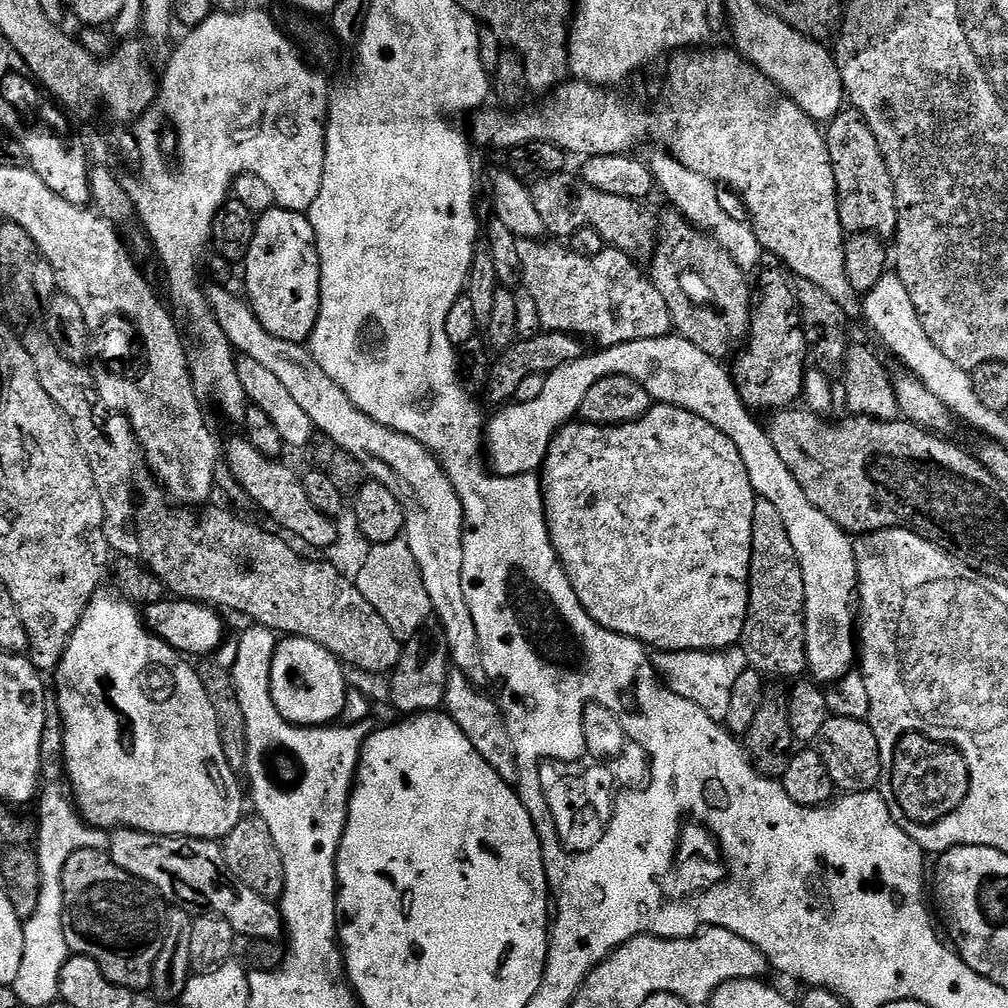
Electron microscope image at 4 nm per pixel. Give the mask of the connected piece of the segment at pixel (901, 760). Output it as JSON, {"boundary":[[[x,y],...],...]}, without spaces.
{"boundary":[[[907,732],[896,743],[890,759],[892,759],[890,804],[901,817],[905,816],[908,824],[937,824],[942,818],[946,818],[946,814],[958,810],[958,806],[962,806],[962,802],[968,797],[970,790],[968,763],[964,761],[962,753],[950,744],[939,744],[938,741],[932,740],[920,732]]]}

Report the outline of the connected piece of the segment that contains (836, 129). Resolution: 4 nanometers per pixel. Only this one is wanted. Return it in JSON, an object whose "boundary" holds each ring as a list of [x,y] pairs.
{"boundary":[[[853,108],[843,109],[825,129],[827,150],[834,166],[839,218],[847,233],[873,232],[881,239],[895,237],[897,202],[893,179],[882,158],[881,148],[865,116]]]}

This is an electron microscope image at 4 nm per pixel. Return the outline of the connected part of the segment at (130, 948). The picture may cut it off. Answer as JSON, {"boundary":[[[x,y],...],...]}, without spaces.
{"boundary":[[[78,850],[66,862],[62,874],[62,898],[64,899],[64,933],[69,953],[92,959],[101,968],[109,982],[128,988],[133,994],[151,989],[154,962],[158,950],[162,950],[166,917],[169,905],[156,889],[144,880],[131,876],[119,868],[107,851]]]}

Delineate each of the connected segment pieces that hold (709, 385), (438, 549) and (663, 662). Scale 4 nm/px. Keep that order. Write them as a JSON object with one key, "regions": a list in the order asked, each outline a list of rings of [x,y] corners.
{"regions":[[[[669,334],[662,338],[646,338],[638,342],[622,342],[618,346],[592,350],[582,355],[576,361],[566,362],[548,375],[545,375],[545,385],[542,394],[531,402],[512,402],[496,410],[493,416],[486,420],[484,443],[486,445],[486,460],[491,471],[498,476],[527,476],[536,474],[543,469],[544,459],[548,456],[550,442],[565,424],[575,421],[580,415],[580,407],[594,382],[602,382],[602,378],[625,376],[634,378],[652,396],[657,404],[673,404],[682,410],[690,410],[698,414],[710,426],[722,430],[726,438],[738,446],[738,454],[742,454],[742,463],[746,466],[746,474],[750,474],[750,486],[756,491],[759,499],[771,502],[782,514],[782,522],[786,522],[786,534],[790,534],[790,543],[794,545],[794,554],[798,554],[798,562],[802,570],[804,583],[804,625],[806,626],[806,658],[808,672],[813,681],[828,686],[840,681],[853,671],[858,660],[858,577],[856,575],[856,550],[854,540],[843,528],[839,528],[806,494],[802,494],[802,486],[794,482],[794,474],[786,470],[786,462],[774,450],[774,442],[768,436],[768,429],[763,423],[755,420],[753,409],[744,405],[744,400],[738,394],[736,382],[731,371],[721,361],[716,360],[706,350],[698,350],[694,342],[690,342],[679,334]]],[[[209,287],[207,294],[214,318],[218,318],[218,326],[222,326],[237,353],[254,358],[254,362],[271,370],[278,377],[278,382],[282,382],[282,386],[286,386],[287,392],[294,397],[294,402],[306,410],[313,429],[321,437],[342,446],[346,454],[354,454],[354,458],[362,462],[365,473],[375,483],[386,486],[394,498],[398,498],[404,511],[402,536],[408,541],[414,562],[418,562],[418,570],[422,570],[422,582],[426,582],[426,594],[430,594],[435,619],[440,619],[439,627],[448,639],[451,663],[473,684],[487,685],[489,679],[482,662],[478,630],[474,626],[474,618],[470,618],[466,594],[462,594],[464,511],[439,460],[414,438],[390,430],[374,422],[374,418],[362,414],[362,410],[350,403],[347,394],[324,373],[322,366],[318,366],[307,347],[274,338],[274,334],[270,334],[270,330],[258,322],[247,299],[240,297],[239,300],[224,288]]],[[[743,647],[721,648],[711,652],[661,652],[659,650],[651,653],[652,665],[657,676],[668,685],[668,689],[706,710],[710,718],[724,722],[727,711],[730,710],[730,696],[737,679],[742,672],[749,669],[748,659]]]]}

